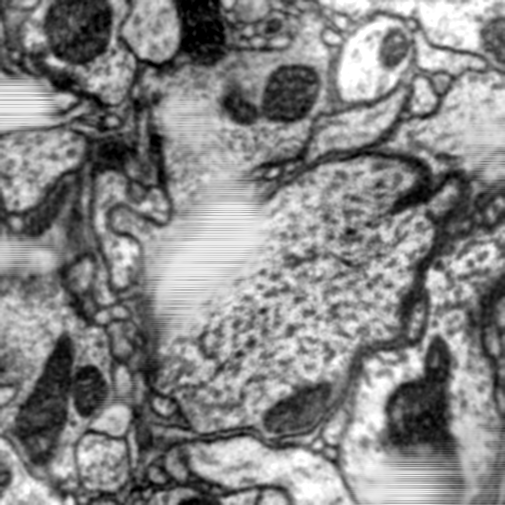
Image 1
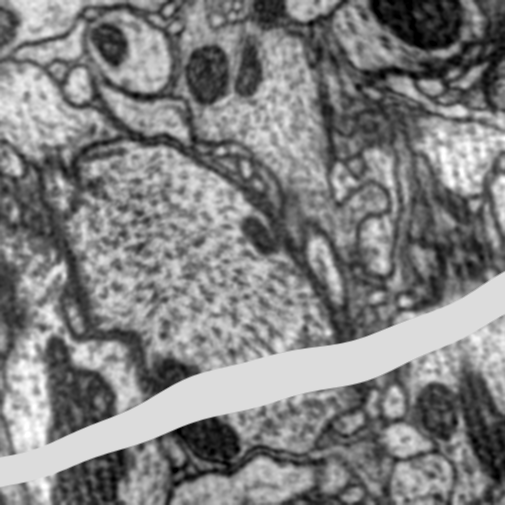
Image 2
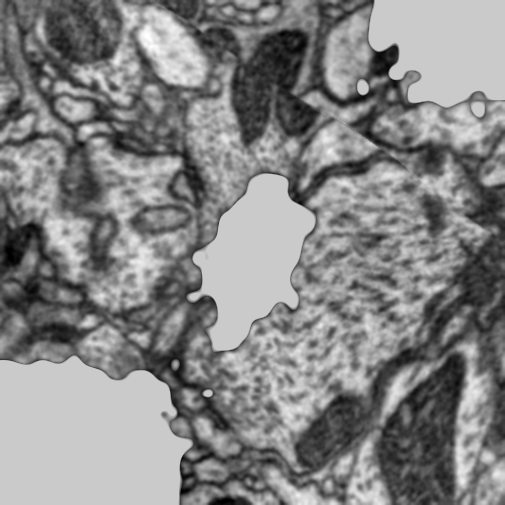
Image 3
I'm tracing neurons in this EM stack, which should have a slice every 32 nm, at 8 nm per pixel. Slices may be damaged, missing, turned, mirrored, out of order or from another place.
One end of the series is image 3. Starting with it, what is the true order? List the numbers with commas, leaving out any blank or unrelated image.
3, 2, 1

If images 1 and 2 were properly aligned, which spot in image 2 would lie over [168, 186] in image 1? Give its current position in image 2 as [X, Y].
[326, 158]

